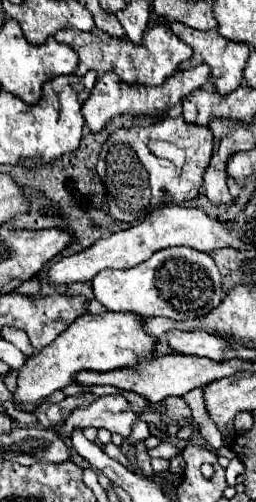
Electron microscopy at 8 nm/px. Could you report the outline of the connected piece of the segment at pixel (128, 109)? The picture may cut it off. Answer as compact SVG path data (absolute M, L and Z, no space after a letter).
M199 64L189 70L177 70L177 74L169 76L163 82L163 86L157 86L157 88L143 86L143 84L125 84L125 82L119 82L119 76L115 76L115 72L105 72L103 76L97 78L95 88L93 88L91 96L85 100L81 112L83 112L85 122L91 128L91 132L99 132L117 114L143 116L143 114L155 114L155 112L169 110L179 100L183 100L187 94L191 94L193 90L201 88L207 82L209 82L209 66L207 64Z

